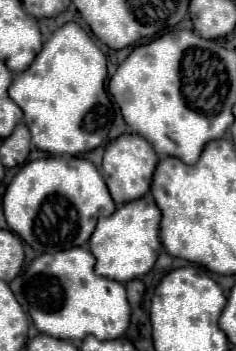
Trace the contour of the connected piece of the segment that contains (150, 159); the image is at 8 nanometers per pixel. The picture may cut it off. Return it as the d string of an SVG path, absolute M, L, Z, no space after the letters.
M123 134L107 144L101 165L101 174L117 206L145 196L151 188L151 178L157 166L157 154L151 144L137 134Z

